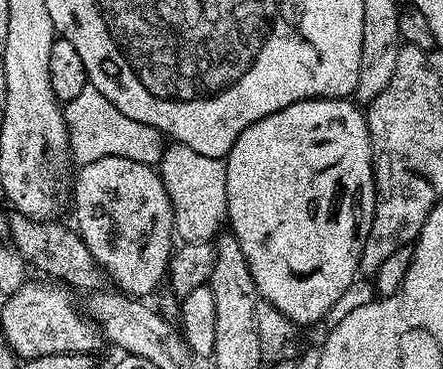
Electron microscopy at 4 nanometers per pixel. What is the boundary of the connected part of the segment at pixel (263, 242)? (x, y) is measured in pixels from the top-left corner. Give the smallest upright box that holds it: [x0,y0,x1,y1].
[225,99,374,326]

